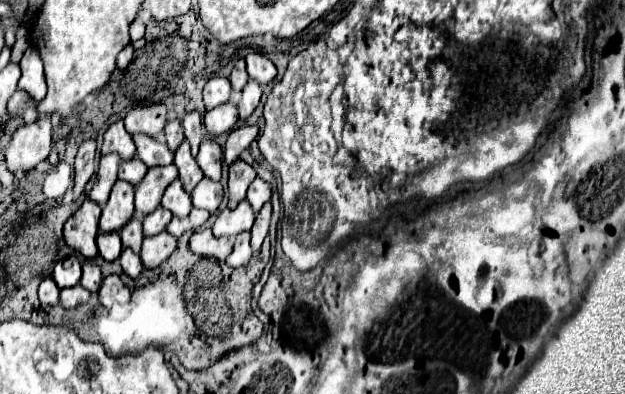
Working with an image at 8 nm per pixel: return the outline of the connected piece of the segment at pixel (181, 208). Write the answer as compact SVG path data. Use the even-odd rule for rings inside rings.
M176 180L172 182L166 192L164 192L164 198L162 198L162 208L170 210L176 218L186 218L192 210L192 200L190 200L190 194L182 188L182 184Z

